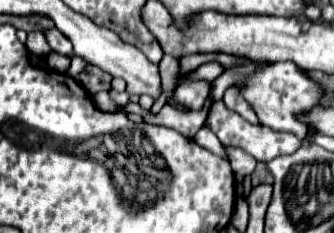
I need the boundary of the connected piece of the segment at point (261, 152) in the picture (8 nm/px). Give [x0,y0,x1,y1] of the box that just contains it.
[204,100,300,162]

